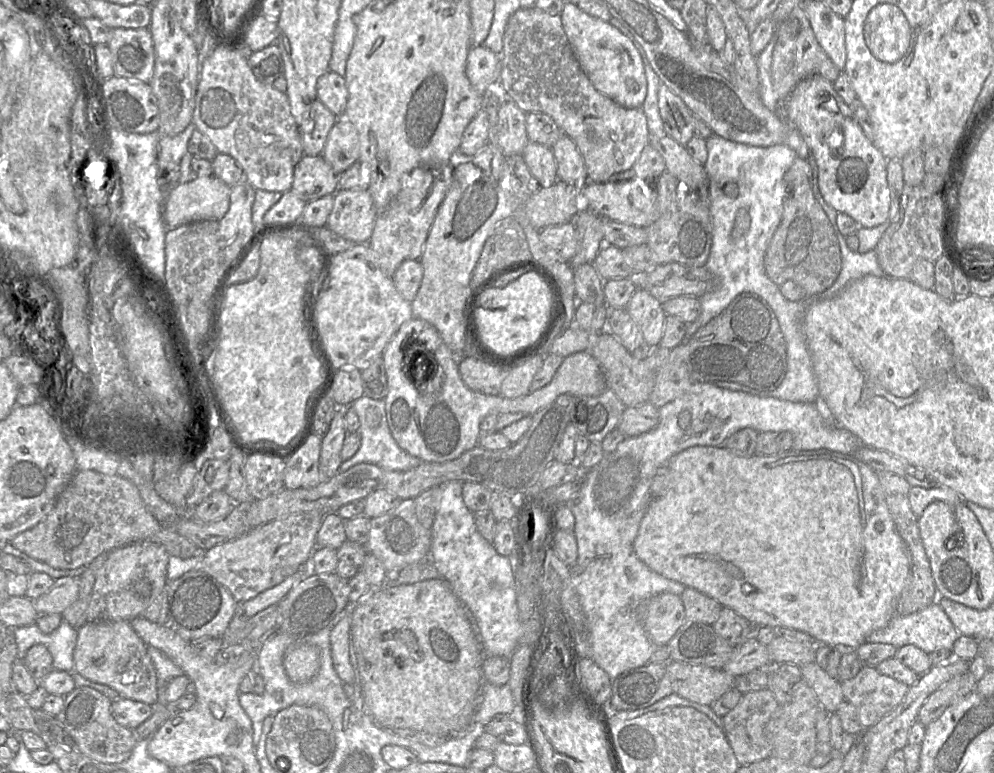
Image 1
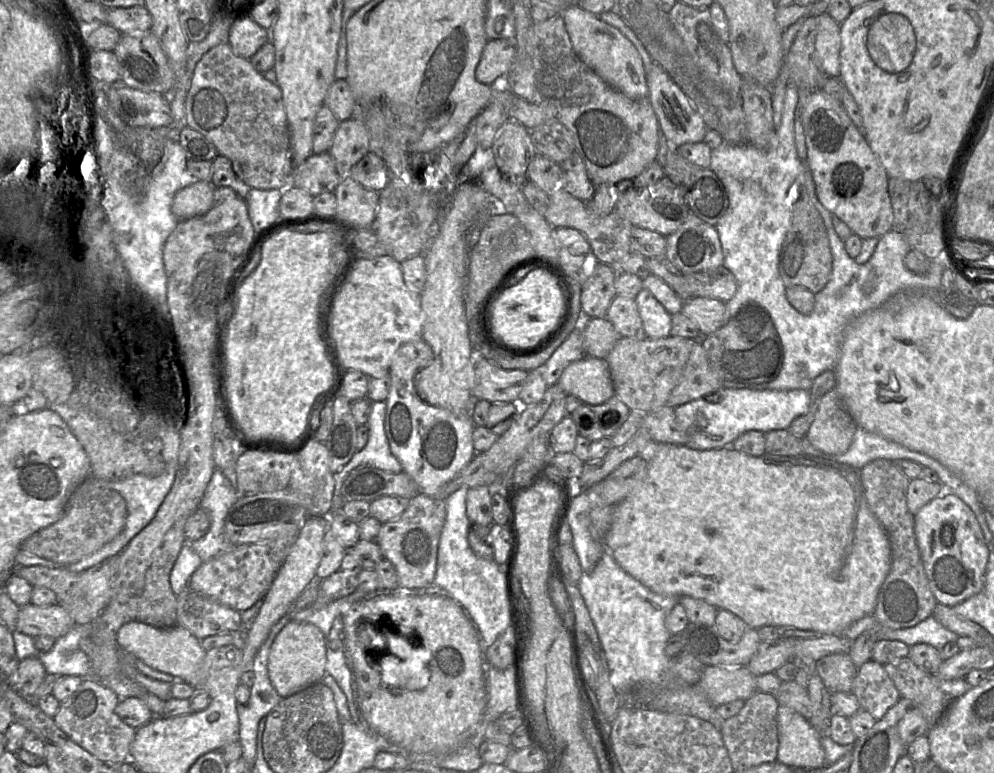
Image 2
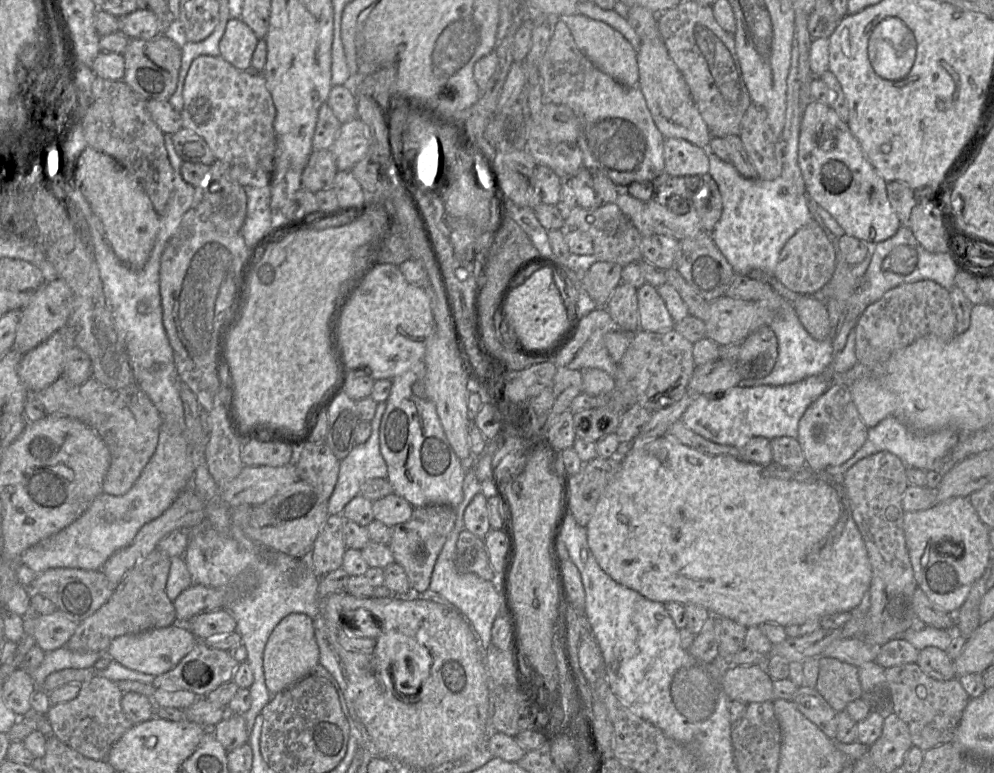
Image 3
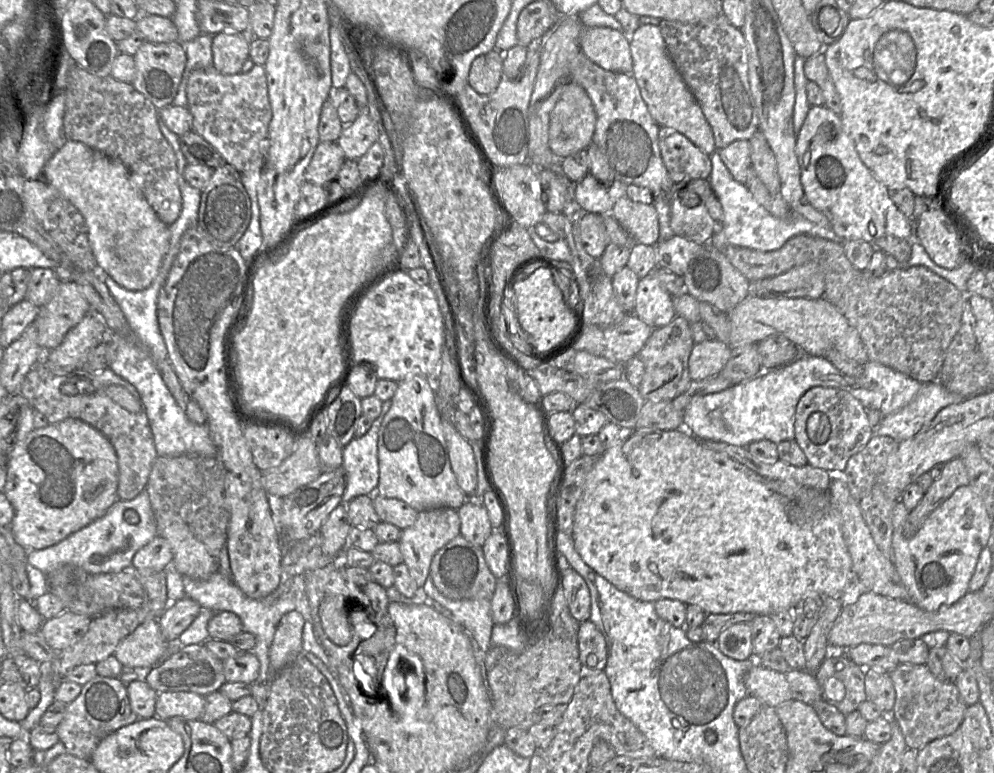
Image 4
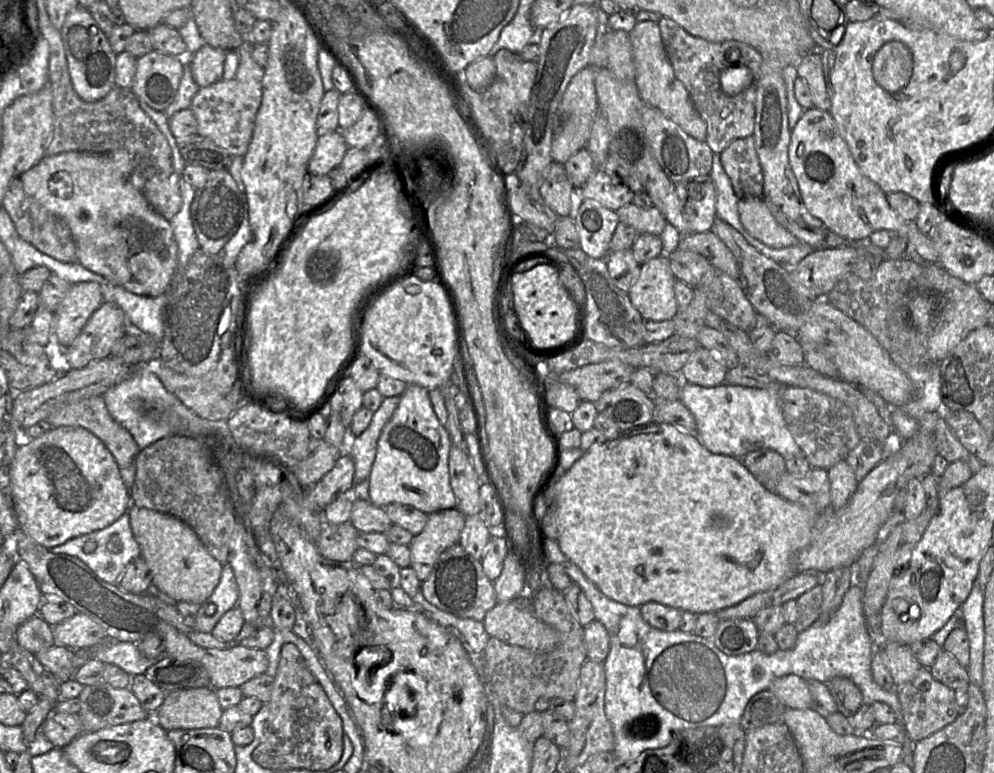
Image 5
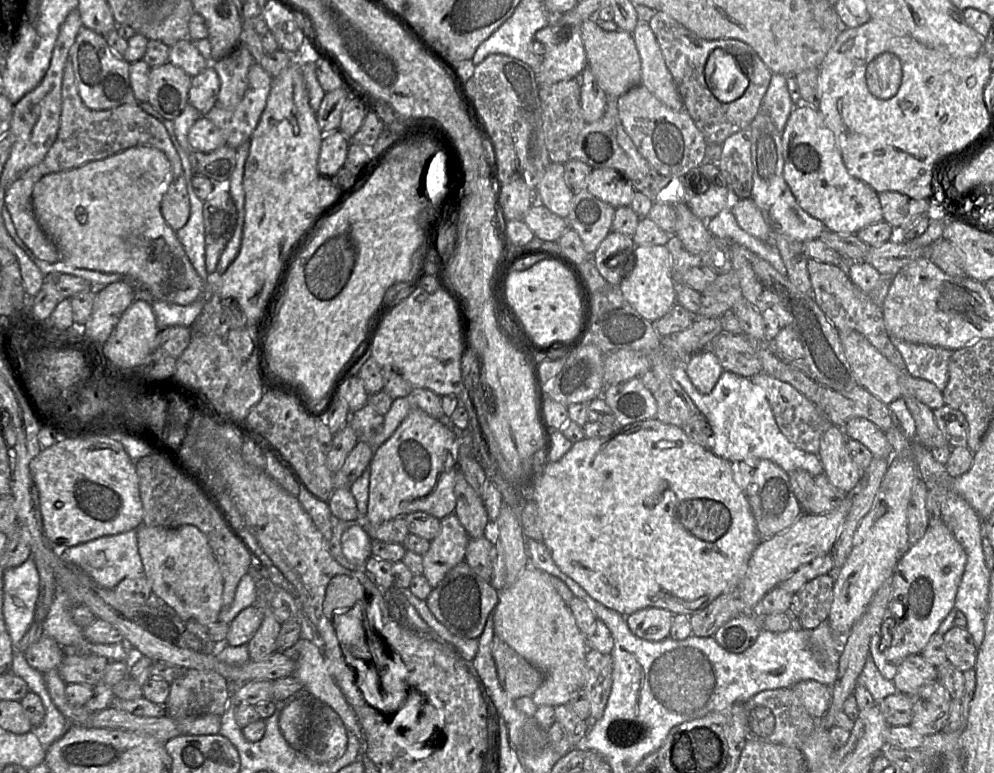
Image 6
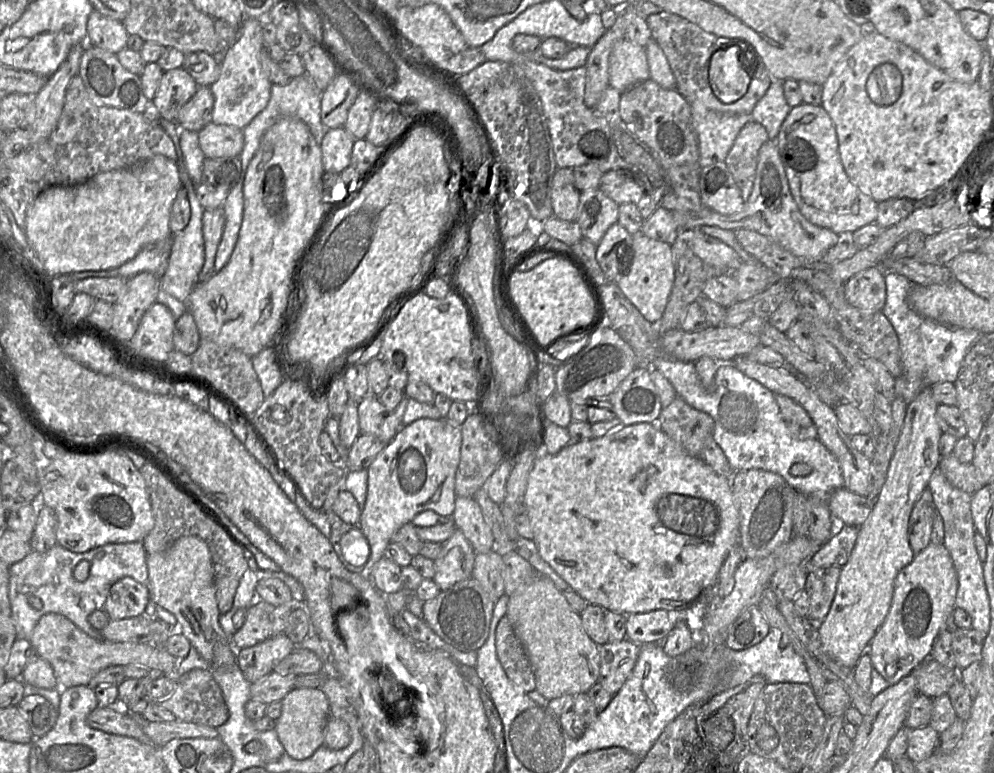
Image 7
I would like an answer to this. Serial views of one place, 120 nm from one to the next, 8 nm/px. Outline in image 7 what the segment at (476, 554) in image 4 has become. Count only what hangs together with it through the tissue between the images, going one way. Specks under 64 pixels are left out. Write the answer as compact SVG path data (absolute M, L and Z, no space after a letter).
M470 577L456 582L446 590L440 590L435 598L424 602L422 619L439 637L456 649L463 652L477 651L489 635L495 604L496 601L492 600L479 582Z

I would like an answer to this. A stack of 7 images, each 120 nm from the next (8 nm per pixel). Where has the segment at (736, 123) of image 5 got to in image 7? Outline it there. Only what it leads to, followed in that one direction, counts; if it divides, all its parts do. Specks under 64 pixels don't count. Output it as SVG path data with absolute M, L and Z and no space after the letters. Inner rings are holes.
M661 11L649 15L646 18L648 28L652 33L652 38L656 40L666 56L669 66L676 80L676 90L689 104L700 102L709 110L717 112L751 114L757 102L764 96L770 85L772 77L769 74L765 64L761 61L758 54L752 48L746 46L743 42L736 39L719 37L712 33L706 32L698 25L670 12ZM737 46L739 51L741 46L745 46L741 58L745 64L746 55L751 58L749 64L753 64L753 70L748 74L751 77L751 83L746 94L734 103L724 103L715 97L709 83L709 61L711 55L718 49Z

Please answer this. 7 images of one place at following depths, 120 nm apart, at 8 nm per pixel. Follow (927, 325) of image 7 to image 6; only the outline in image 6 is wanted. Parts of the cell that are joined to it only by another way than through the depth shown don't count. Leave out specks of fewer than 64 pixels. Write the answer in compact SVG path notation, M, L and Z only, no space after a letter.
M891 337L892 343L901 354L906 371L915 378L933 383L944 391L949 379L949 362L953 351L926 344L906 342Z

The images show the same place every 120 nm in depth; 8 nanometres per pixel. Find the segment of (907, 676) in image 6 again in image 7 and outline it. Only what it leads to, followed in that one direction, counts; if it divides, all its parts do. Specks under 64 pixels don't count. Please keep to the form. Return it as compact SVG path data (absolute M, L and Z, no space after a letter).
M931 658L922 662L912 672L916 678L918 694L931 698L948 693L959 678L956 668L949 669Z

